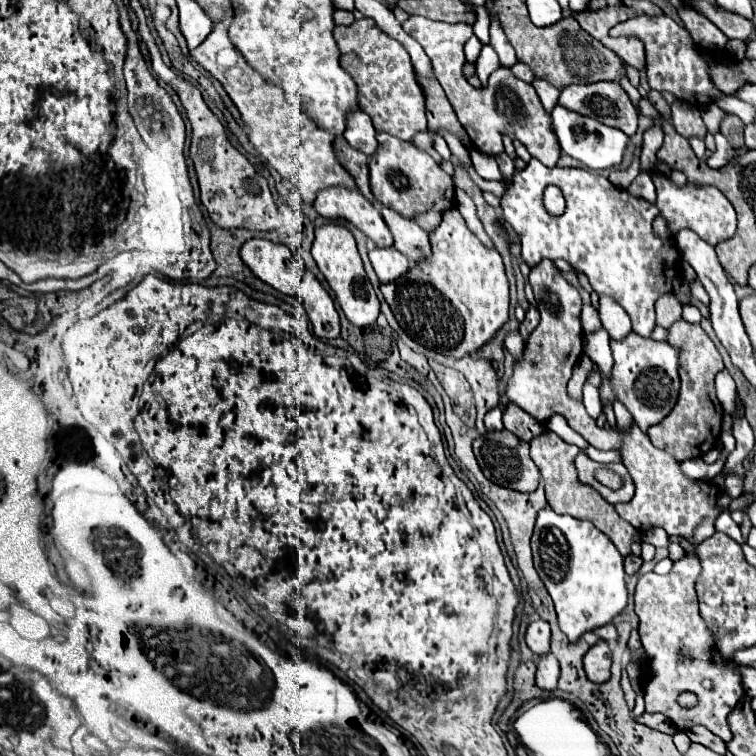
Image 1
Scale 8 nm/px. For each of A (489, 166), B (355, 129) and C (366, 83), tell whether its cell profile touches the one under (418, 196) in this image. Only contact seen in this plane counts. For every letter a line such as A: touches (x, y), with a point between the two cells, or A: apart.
A: apart
B: touches (377, 147)
C: touches (394, 135)

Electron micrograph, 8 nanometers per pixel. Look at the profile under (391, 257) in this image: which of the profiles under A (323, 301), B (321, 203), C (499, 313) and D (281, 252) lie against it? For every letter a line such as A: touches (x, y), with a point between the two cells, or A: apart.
A: apart
B: touches (378, 246)
C: touches (399, 277)
D: apart

